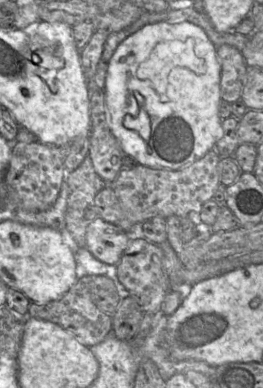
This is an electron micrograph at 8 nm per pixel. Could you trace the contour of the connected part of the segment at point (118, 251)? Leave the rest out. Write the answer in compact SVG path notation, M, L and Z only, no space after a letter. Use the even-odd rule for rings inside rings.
M98 217L88 223L85 248L101 262L116 266L129 240L123 229Z

